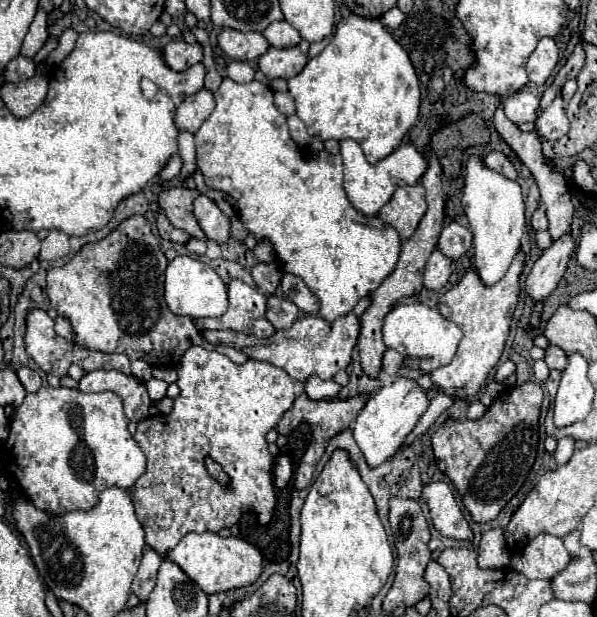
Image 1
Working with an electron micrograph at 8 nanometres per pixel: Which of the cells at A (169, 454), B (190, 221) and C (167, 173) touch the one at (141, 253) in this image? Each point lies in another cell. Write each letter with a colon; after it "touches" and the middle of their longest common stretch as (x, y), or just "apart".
A: touches (189, 348)
B: apart
C: apart

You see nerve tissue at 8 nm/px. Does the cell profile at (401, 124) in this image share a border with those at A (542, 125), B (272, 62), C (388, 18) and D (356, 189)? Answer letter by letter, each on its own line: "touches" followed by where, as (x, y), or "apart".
A: apart
B: touches (299, 71)
C: touches (383, 25)
D: touches (365, 155)

